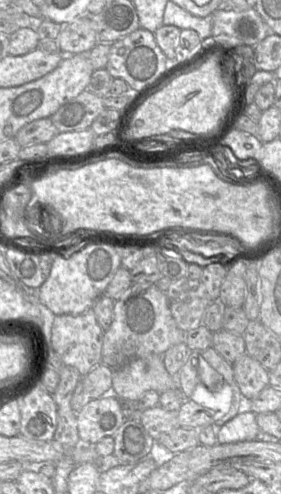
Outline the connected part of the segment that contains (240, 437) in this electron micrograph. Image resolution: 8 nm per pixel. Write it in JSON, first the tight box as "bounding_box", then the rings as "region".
{"bounding_box":[217,407,260,444],"region":[[[244,407],[234,418],[217,428],[217,443],[229,444],[256,440],[260,429],[256,415]]]}

